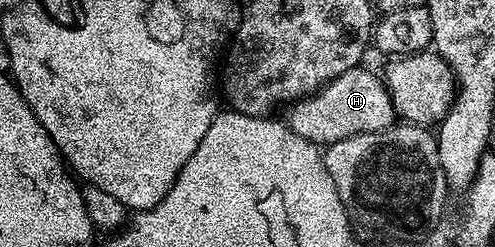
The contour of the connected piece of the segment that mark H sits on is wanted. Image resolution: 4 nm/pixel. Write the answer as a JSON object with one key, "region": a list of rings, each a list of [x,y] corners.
{"region":[[[358,66],[339,74],[324,88],[298,100],[288,109],[287,123],[289,129],[299,138],[309,140],[318,146],[328,146],[343,138],[351,138],[364,132],[382,132],[395,123],[393,103],[385,81],[380,75],[368,72],[365,66]]]}

